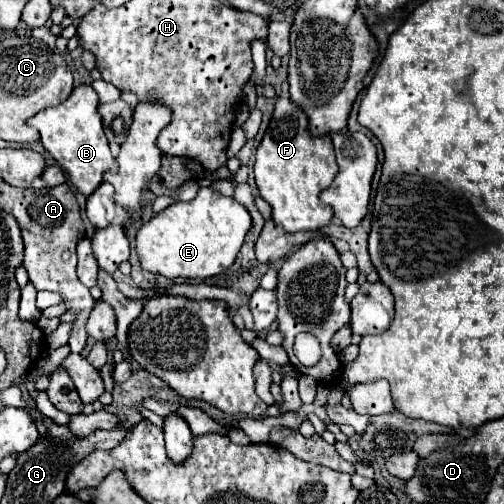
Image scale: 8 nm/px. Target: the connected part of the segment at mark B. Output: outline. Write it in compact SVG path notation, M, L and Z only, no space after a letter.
M76 87L72 95L66 99L66 103L36 113L28 119L28 125L38 129L44 149L68 173L68 179L82 195L90 197L100 187L104 173L116 173L118 163L108 149L108 141L102 131L102 119L98 115L98 95L92 87Z

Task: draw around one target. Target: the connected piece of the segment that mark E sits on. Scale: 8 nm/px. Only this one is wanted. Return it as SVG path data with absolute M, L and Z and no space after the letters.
M200 187L192 201L174 203L140 227L136 235L136 253L142 267L150 273L204 281L224 273L236 261L250 225L252 219L244 205L210 187Z

